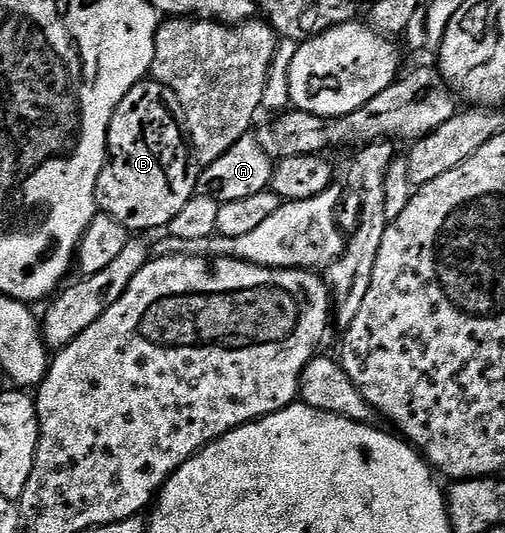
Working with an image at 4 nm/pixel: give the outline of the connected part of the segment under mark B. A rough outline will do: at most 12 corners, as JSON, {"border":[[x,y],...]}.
{"border":[[177,92],[117,104],[98,209],[128,232],[170,227],[200,165]]}

